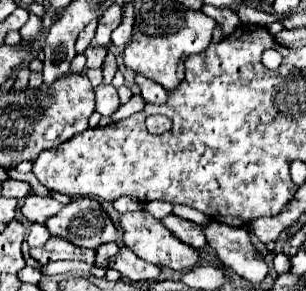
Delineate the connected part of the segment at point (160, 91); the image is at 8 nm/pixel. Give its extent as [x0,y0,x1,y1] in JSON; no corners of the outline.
[137,75,167,105]

